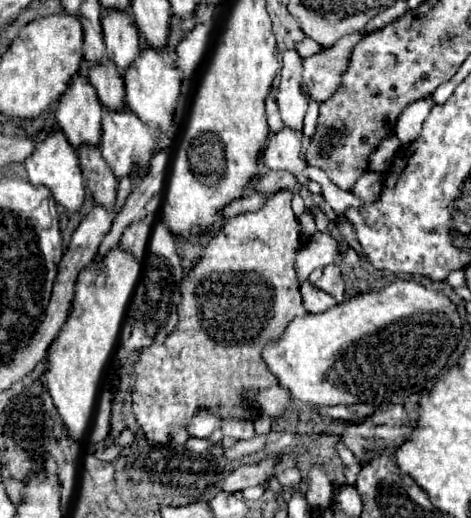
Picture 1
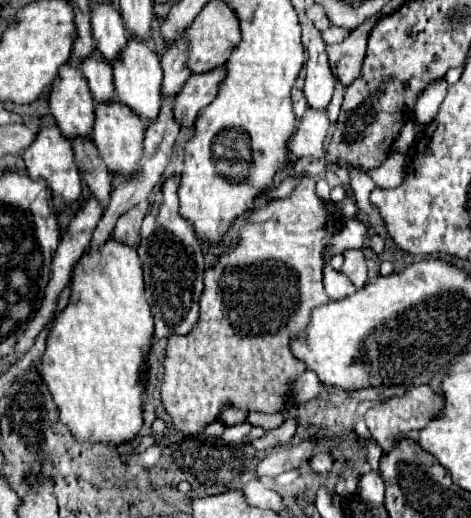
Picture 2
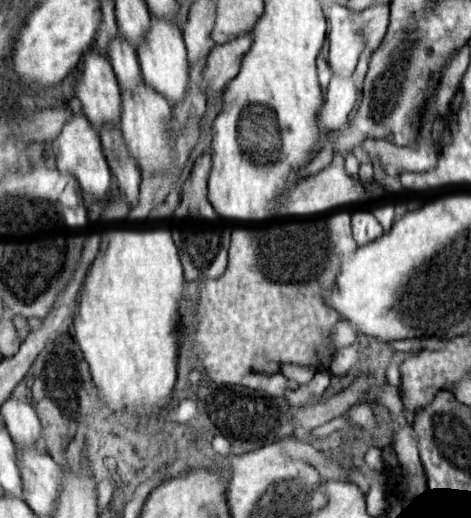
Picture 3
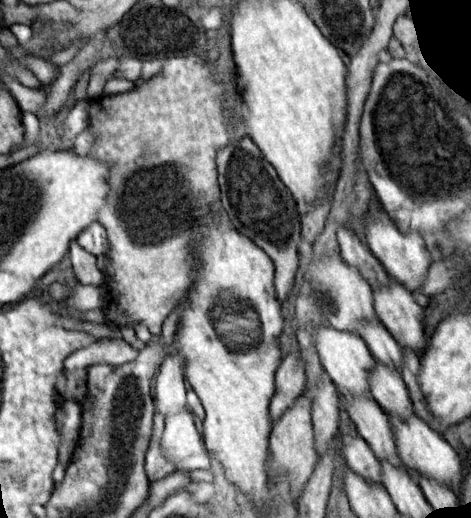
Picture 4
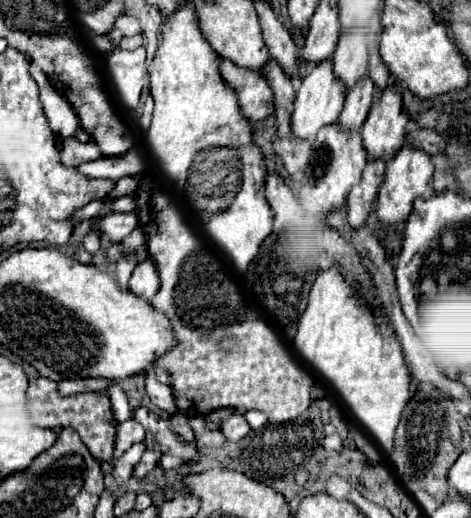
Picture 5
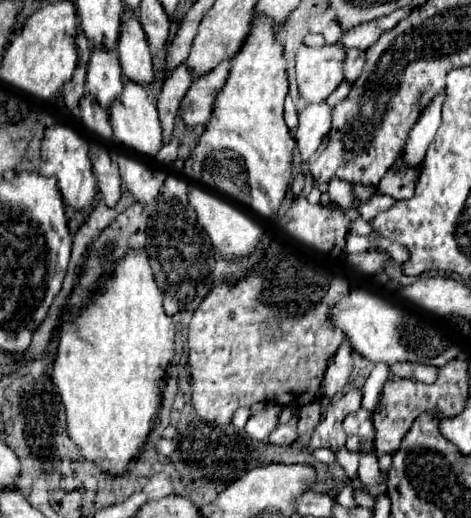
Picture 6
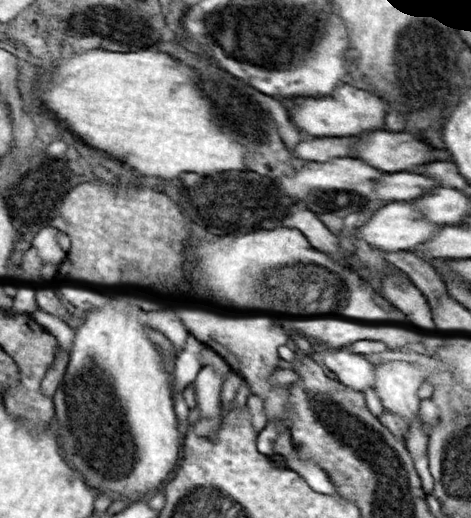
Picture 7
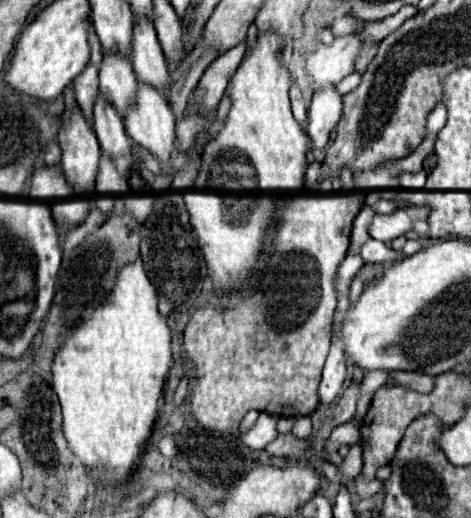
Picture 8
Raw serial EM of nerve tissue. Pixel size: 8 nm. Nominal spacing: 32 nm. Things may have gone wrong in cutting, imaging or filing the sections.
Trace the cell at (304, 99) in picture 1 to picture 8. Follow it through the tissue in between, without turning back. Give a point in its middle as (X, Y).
(328, 65)

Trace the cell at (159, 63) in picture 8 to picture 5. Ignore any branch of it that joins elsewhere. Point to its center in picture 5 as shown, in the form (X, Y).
(321, 37)

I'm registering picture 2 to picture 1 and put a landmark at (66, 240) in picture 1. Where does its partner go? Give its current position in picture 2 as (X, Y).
(62, 227)

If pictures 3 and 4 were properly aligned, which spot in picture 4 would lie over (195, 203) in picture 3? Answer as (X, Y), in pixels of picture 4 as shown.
(282, 251)

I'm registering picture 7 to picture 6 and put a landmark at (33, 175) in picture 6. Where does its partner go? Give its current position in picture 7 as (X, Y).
(346, 76)

